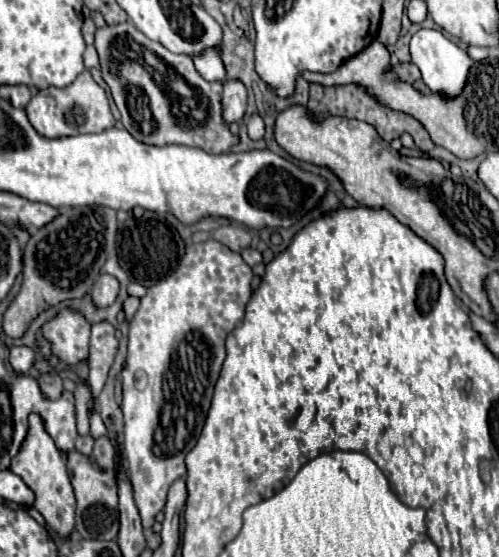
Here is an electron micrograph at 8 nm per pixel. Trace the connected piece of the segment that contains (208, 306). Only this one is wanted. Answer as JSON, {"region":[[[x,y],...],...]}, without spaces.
{"region":[[[206,240],[200,244],[190,244],[186,248],[184,260],[180,262],[180,266],[176,268],[174,274],[170,274],[170,278],[160,280],[158,284],[154,284],[152,288],[148,288],[148,294],[140,300],[140,308],[136,312],[136,316],[130,322],[130,332],[128,332],[128,356],[126,356],[126,366],[120,372],[122,378],[122,412],[124,412],[124,456],[128,462],[128,476],[134,488],[134,500],[136,506],[140,510],[140,518],[142,518],[142,526],[144,528],[152,528],[156,514],[164,508],[166,504],[166,494],[168,488],[172,486],[174,480],[182,478],[186,474],[186,464],[184,464],[184,456],[194,448],[196,440],[200,438],[200,432],[204,428],[204,420],[210,408],[210,400],[212,400],[212,392],[214,392],[214,384],[218,380],[222,362],[224,362],[224,336],[228,336],[228,332],[232,332],[232,328],[236,328],[236,324],[240,324],[240,320],[244,318],[244,304],[248,302],[248,296],[252,296],[252,270],[250,266],[242,260],[242,256],[238,252],[232,252],[228,246],[224,246],[218,240]]]}

